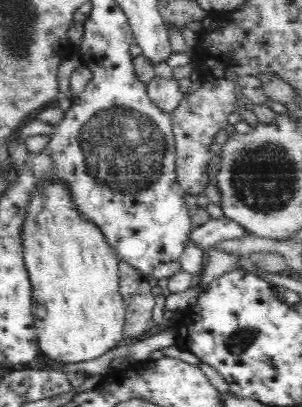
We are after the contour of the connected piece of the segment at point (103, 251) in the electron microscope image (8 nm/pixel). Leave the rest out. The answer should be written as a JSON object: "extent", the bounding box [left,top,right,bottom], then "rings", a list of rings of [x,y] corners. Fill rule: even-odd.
{"extent":[19,176,126,363],"rings":[[[39,176],[39,180],[35,180],[35,186],[31,188],[31,193],[28,194],[29,200],[23,208],[23,222],[19,226],[20,241],[23,249],[23,265],[28,273],[32,294],[31,296],[31,315],[33,316],[34,329],[37,333],[40,350],[43,354],[49,356],[54,361],[65,363],[82,362],[91,360],[105,354],[108,350],[114,348],[119,341],[125,338],[124,326],[126,323],[125,304],[122,302],[122,296],[119,293],[120,273],[118,270],[118,260],[115,249],[111,247],[107,241],[106,233],[91,220],[89,216],[81,211],[78,207],[77,196],[74,196],[73,184],[70,183],[70,177]]]}

